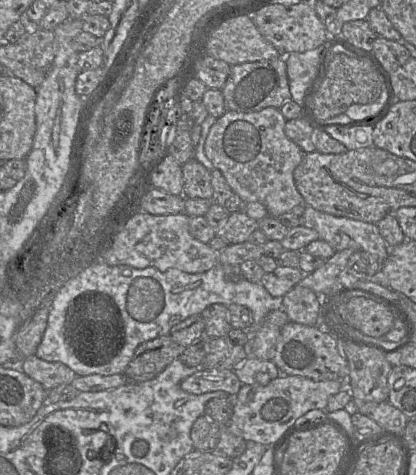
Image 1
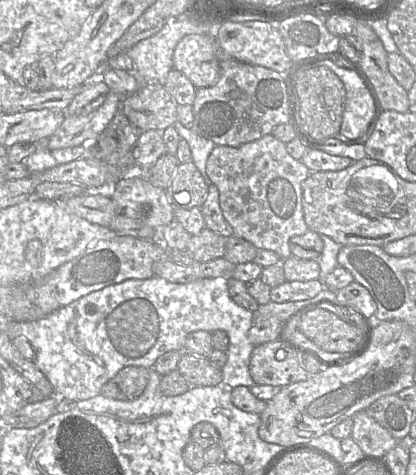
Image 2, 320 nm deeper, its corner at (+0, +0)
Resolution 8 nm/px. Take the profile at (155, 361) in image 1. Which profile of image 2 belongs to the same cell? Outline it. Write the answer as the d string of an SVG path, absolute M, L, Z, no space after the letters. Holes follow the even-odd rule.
M127 366L121 369L101 388L101 395L117 400L138 398L146 388L150 370L140 366Z

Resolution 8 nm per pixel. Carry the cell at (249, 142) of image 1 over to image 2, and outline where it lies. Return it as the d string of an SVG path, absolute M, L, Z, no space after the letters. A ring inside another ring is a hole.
M270 133L238 147L216 145L208 156L206 173L218 188L219 205L233 229L233 235L249 241L257 249L275 252L281 261L291 256L290 238L308 230L303 216L301 185L310 171L301 160L294 159L288 153L285 143Z

